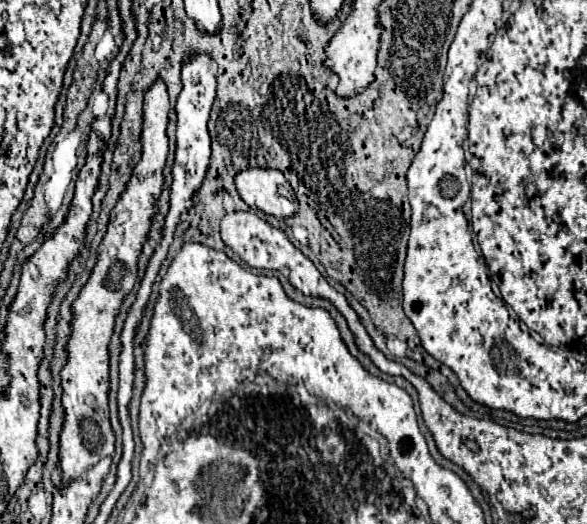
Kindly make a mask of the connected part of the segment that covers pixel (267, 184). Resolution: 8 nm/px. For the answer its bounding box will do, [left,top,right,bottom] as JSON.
[234,167,298,217]

